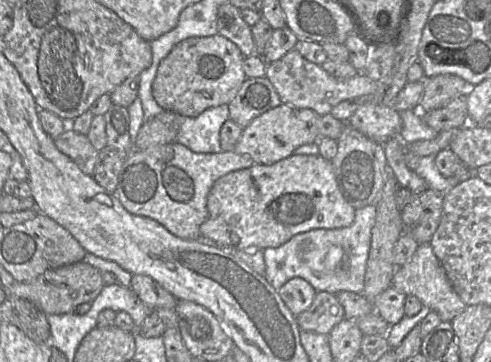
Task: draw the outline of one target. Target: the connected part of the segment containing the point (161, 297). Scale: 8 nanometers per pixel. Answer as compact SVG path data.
M132 275L129 288L145 306L152 310L174 309L176 306L177 299L147 275Z

